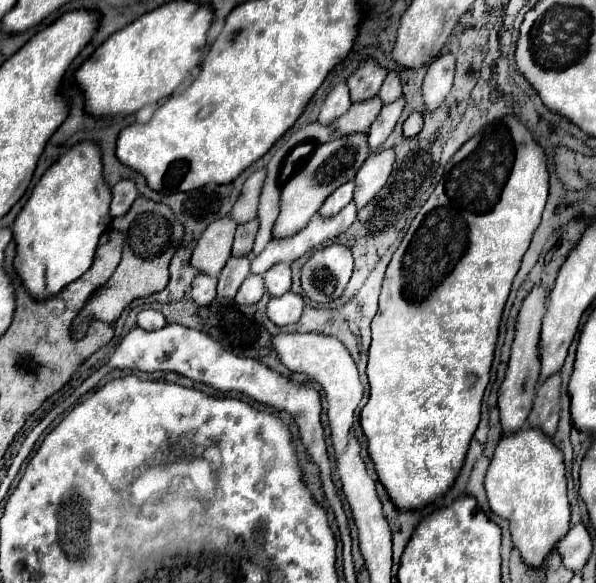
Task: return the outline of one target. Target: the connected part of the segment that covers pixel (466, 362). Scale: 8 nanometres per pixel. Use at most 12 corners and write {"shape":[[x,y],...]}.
{"shape":[[514,118],[446,164],[382,282],[362,432],[444,498],[548,198]]}

